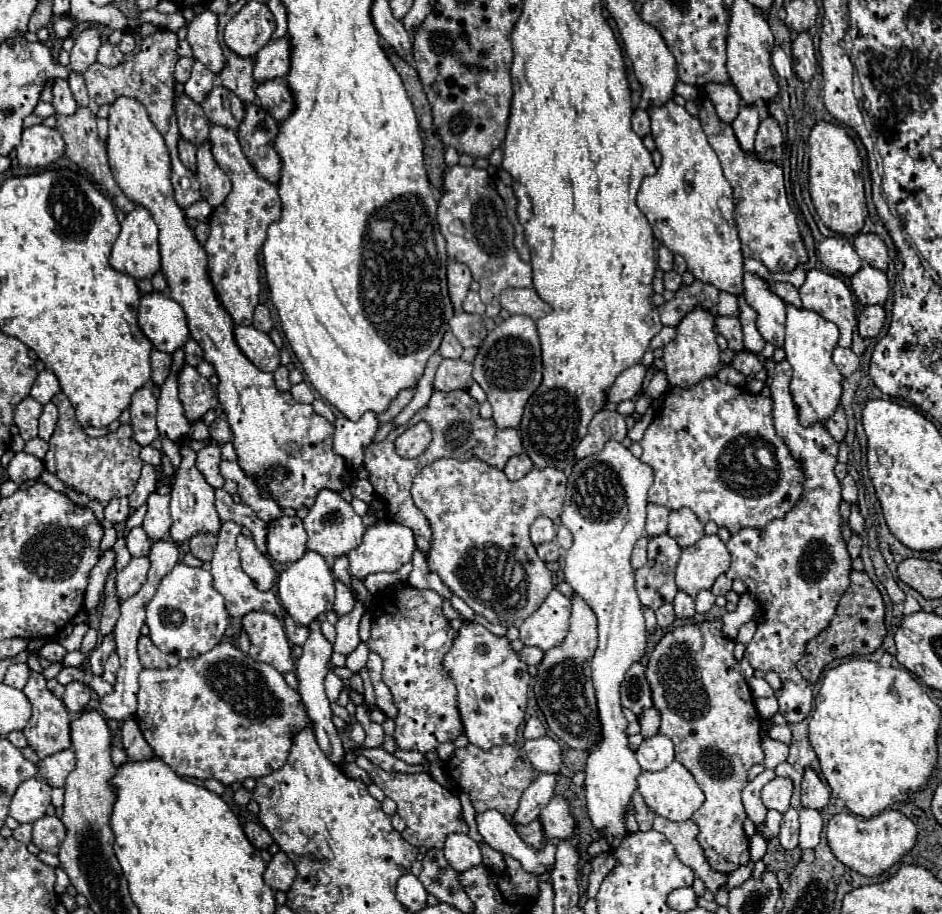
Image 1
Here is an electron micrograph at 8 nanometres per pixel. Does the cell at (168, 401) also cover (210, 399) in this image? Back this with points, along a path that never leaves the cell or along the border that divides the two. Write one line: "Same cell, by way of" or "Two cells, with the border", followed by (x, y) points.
Two cells, with the border (185, 364), (182, 365), (182, 368), (176, 373), (176, 377), (180, 403), (184, 408), (184, 415), (186, 416), (186, 419), (191, 424)

